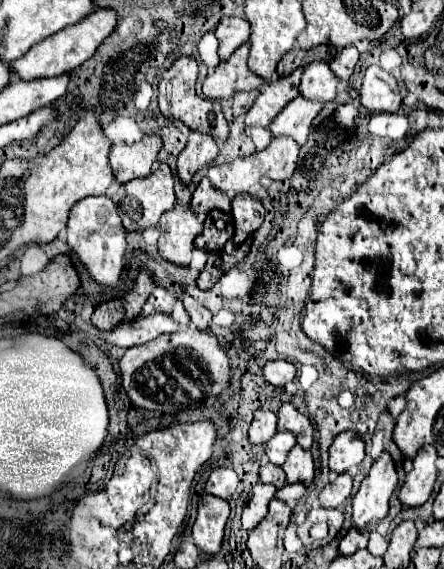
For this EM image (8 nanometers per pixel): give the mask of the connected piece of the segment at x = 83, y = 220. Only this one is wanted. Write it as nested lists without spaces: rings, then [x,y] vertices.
[[[88,196],[76,202],[76,206],[70,210],[66,232],[68,232],[66,244],[78,256],[78,260],[86,266],[88,276],[100,286],[116,288],[126,272],[126,262],[128,262],[126,230],[122,226],[116,204],[108,196],[98,196],[98,198]]]

